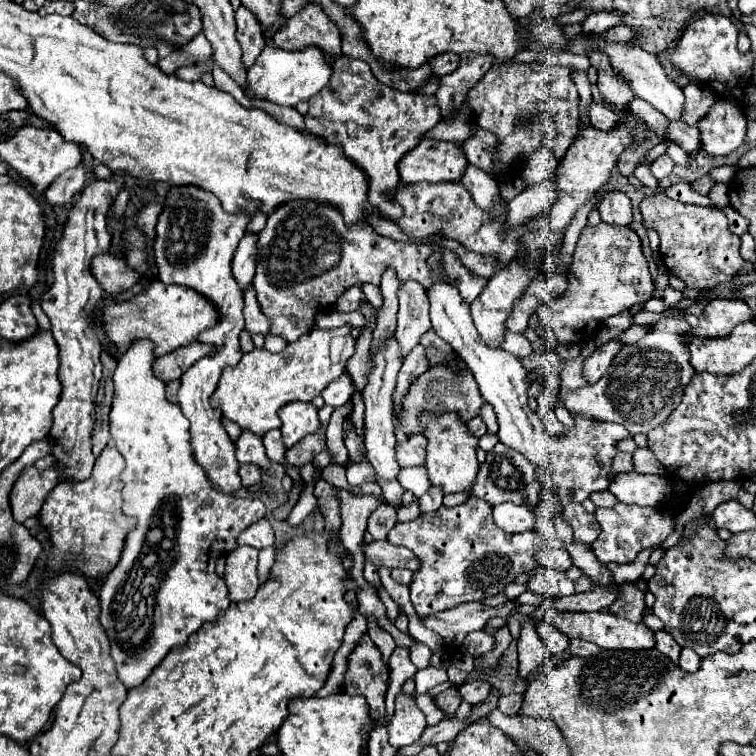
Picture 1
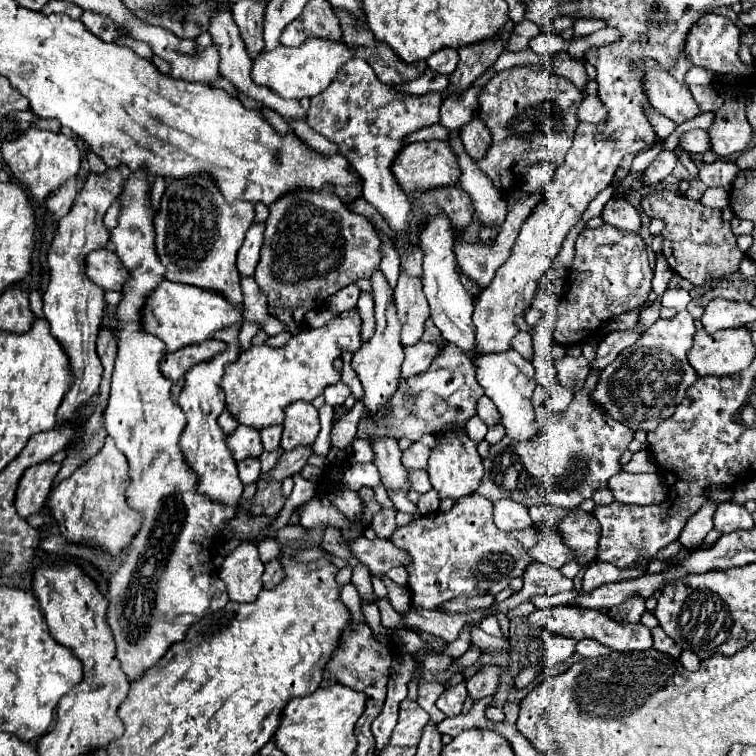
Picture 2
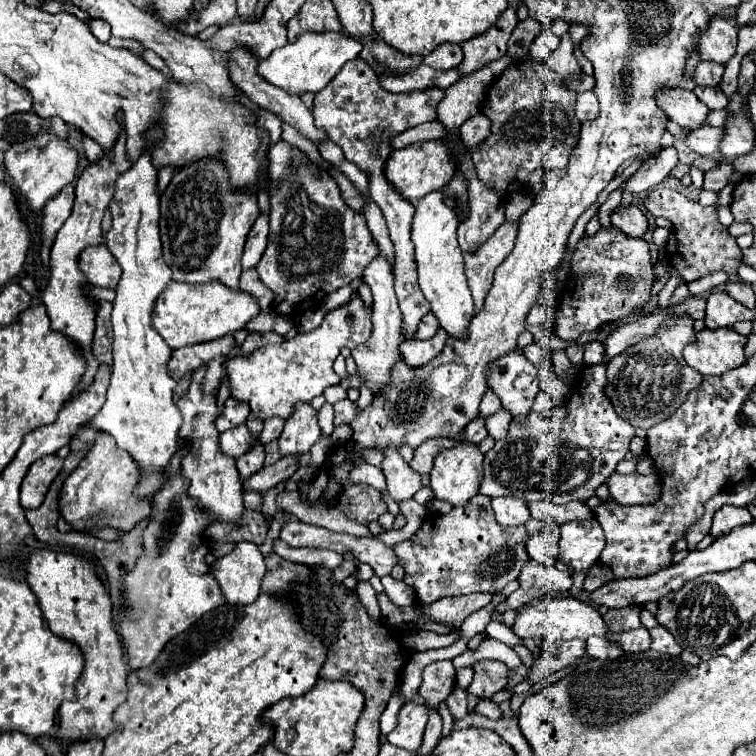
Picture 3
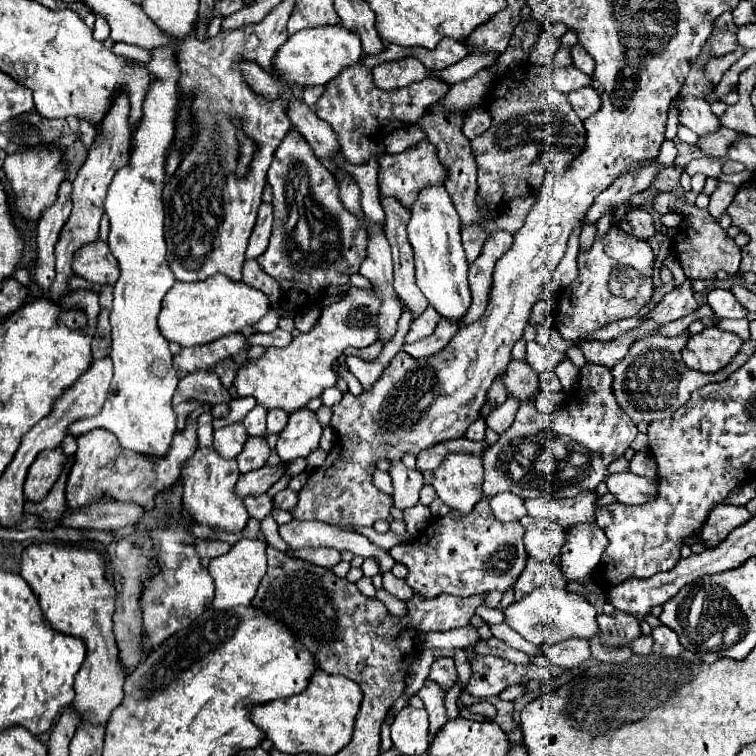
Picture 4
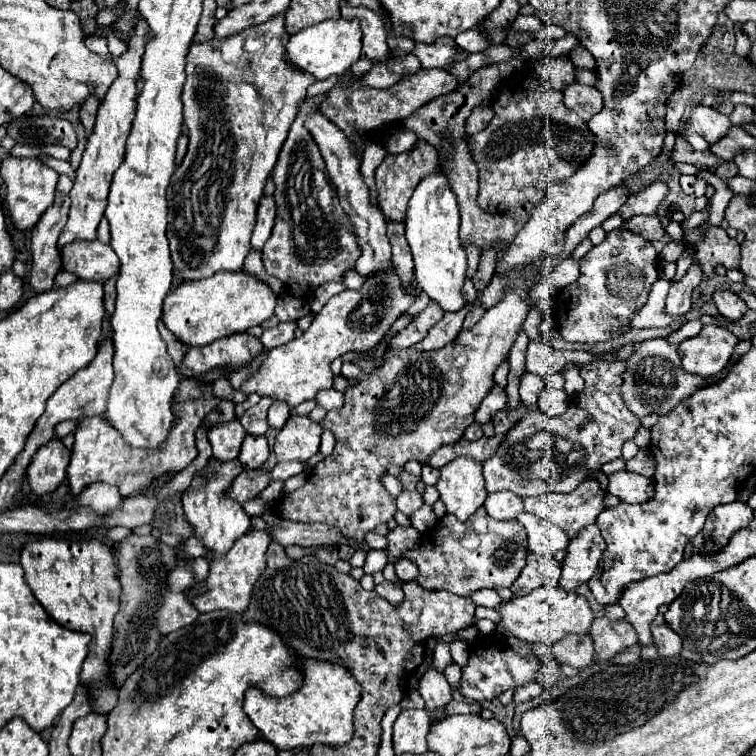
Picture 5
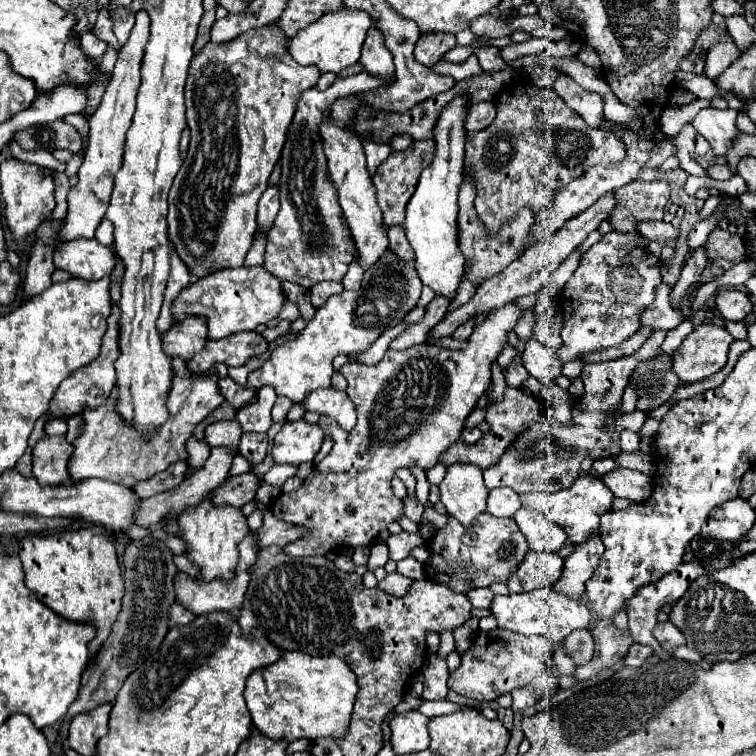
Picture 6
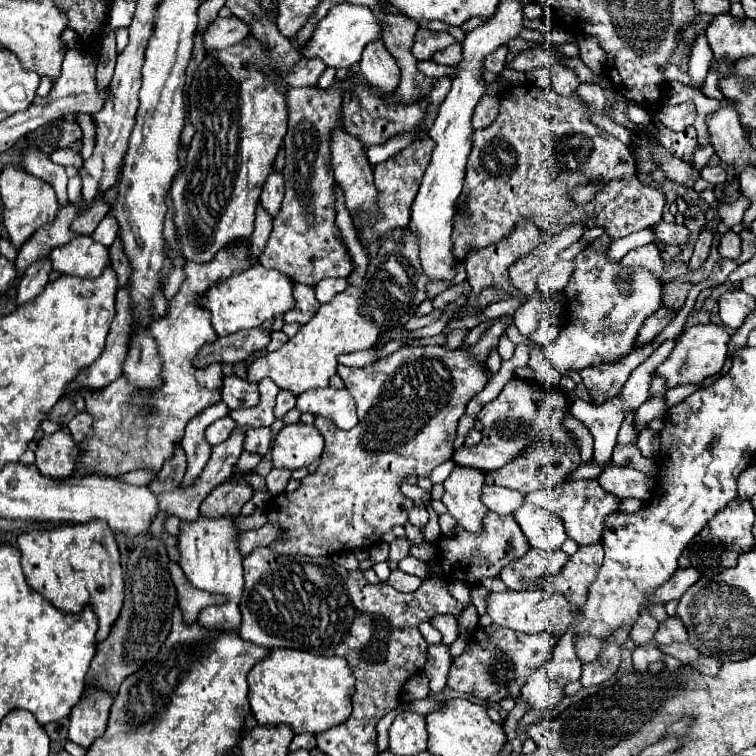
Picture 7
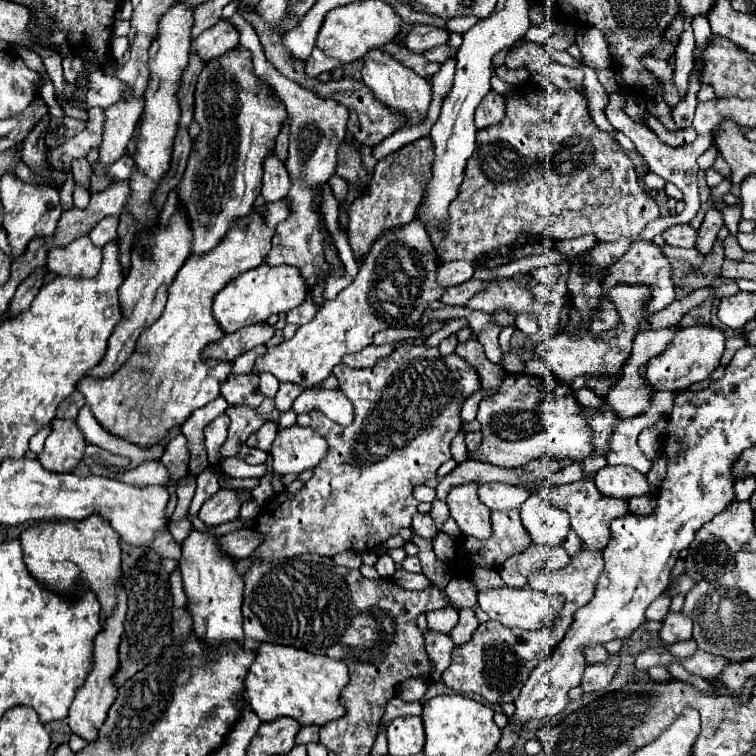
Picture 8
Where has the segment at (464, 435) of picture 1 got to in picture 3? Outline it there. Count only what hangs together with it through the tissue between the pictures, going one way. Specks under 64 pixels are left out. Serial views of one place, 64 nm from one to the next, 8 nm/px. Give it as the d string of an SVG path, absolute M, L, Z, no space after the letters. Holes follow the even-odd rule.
M464 440L458 448L442 450L430 472L430 486L438 500L452 506L466 506L482 482L482 452L476 444Z

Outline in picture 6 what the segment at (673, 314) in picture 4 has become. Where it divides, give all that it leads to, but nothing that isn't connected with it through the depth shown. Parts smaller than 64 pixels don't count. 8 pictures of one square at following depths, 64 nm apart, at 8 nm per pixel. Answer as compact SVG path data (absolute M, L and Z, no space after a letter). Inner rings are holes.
M698 246L698 248L694 250L692 258L684 264L680 280L678 280L676 286L672 288L672 294L670 294L670 298L672 298L672 306L678 306L678 302L680 302L682 296L684 296L684 292L690 290L692 284L698 282L700 274L702 274L704 268L706 268L706 262L708 262L708 258L706 258L706 248L704 248L704 246Z

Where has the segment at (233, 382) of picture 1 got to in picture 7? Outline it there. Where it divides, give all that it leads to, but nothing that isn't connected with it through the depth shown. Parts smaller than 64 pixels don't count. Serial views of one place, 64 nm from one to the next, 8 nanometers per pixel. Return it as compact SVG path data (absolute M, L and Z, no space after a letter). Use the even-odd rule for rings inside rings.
M408 228L400 240L382 236L380 248L362 282L358 286L348 286L330 302L322 304L314 318L304 324L280 350L256 358L248 368L248 380L260 382L268 376L280 388L288 388L296 396L310 388L328 386L328 378L336 372L340 354L372 348L382 332L404 326L414 316L416 308L428 300L428 276L422 270L418 252L418 236Z

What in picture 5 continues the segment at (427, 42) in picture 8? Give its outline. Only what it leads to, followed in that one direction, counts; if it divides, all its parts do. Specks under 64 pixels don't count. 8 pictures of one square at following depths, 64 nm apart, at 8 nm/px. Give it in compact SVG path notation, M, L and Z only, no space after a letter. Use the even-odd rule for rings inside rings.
M442 36L442 38L438 38L432 44L416 42L412 54L420 60L420 64L424 68L444 68L444 66L454 62L456 50L458 50L458 46L456 46L454 38Z

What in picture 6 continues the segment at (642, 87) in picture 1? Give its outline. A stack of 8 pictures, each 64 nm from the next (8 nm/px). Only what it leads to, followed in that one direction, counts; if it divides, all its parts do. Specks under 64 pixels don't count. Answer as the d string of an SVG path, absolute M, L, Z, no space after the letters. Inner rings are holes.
M704 108L694 118L692 126L702 134L716 156L726 156L734 146L740 130L736 126L736 110L718 110L718 108Z

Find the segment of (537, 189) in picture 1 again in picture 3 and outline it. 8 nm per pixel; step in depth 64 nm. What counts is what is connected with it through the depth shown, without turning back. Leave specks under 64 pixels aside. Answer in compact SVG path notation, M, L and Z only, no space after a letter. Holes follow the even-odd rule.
M504 222L474 254L464 254L466 278L474 296L474 314L478 314L484 306L496 266L512 252L516 232L518 226L508 226L508 222Z

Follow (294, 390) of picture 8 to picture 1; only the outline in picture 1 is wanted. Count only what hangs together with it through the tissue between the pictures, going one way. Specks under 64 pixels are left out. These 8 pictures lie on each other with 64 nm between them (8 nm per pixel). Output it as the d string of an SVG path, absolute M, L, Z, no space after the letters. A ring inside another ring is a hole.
M270 430L270 432L266 432L264 438L262 438L262 442L264 442L264 448L266 448L266 456L268 456L270 460L276 460L276 462L284 464L284 452L286 452L286 448L284 448L284 444L282 444L280 430Z

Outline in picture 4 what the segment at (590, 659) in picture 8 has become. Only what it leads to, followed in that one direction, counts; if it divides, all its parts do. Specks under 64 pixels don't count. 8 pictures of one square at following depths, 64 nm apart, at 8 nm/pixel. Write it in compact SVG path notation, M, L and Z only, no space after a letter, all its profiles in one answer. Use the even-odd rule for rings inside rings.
M568 638L564 642L546 646L544 650L550 662L560 668L578 668L592 658L590 644L586 638Z

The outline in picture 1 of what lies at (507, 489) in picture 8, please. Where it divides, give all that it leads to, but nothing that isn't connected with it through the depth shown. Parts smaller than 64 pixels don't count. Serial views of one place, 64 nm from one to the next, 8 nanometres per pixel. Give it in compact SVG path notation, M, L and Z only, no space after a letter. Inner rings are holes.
M504 502L494 508L494 522L504 532L516 534L534 528L534 514L526 506Z

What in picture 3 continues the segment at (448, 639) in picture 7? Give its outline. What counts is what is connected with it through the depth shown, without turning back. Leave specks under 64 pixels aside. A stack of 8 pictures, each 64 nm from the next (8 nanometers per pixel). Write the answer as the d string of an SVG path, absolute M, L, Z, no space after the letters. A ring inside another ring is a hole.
M452 660L428 664L422 678L424 682L420 686L420 696L428 698L428 702L440 704L456 686L456 670Z

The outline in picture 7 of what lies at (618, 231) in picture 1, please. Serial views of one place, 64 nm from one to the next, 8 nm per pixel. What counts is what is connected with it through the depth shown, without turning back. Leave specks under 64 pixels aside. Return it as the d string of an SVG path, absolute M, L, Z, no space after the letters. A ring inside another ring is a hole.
M600 236L574 258L574 272L564 288L568 322L560 330L558 340L542 348L562 376L606 362L618 362L628 356L636 346L644 318L660 308L660 280L652 274L644 274L644 270L620 274L620 270L616 270L620 264L612 264L604 258L610 242L612 238Z

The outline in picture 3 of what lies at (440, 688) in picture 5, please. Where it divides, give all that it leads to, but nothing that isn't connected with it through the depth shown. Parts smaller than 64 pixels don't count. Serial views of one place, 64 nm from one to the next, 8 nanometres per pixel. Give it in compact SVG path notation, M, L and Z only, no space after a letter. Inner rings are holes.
M428 706L428 714L430 714L430 720L428 720L428 726L426 726L426 732L424 732L424 746L420 748L420 754L432 754L432 750L436 748L436 742L442 736L442 716L440 716L440 712L436 708Z

